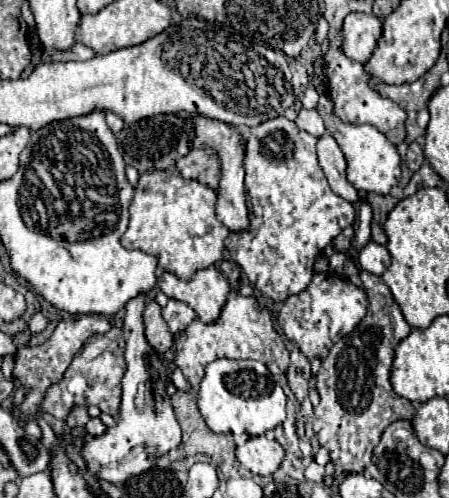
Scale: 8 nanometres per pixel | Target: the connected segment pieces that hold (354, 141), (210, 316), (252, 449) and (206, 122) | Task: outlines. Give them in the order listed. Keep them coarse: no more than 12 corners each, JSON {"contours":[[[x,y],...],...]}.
{"contours":[[[328,95],[318,113],[338,141],[348,181],[388,195],[400,155],[372,125],[346,125]],[[214,265],[188,281],[162,273],[166,297],[188,303],[212,323],[230,293],[228,279]],[[264,435],[236,449],[238,461],[254,475],[272,475],[284,449]],[[194,117],[192,147],[222,161],[216,215],[232,233],[248,231],[244,141],[222,121]]]}

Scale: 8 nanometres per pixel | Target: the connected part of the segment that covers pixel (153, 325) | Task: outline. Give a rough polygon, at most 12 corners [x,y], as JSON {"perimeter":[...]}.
{"perimeter":[[150,301],[144,309],[146,339],[164,353],[172,347],[172,333]]}

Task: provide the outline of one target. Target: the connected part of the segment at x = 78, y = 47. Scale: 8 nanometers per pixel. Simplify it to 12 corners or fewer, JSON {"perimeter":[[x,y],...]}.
{"perimeter":[[76,43],[66,53],[56,53],[54,61],[88,61],[96,51]]}

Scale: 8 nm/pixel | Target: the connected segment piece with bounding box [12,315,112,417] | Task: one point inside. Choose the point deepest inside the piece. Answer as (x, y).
(37, 367)

